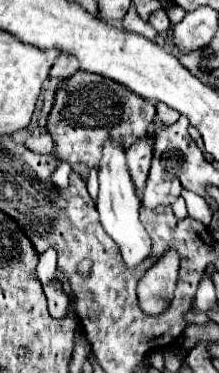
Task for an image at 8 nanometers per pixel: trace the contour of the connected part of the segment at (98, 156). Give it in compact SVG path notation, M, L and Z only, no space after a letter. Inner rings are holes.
M76 71L64 83L66 89L60 87L56 91L50 113L50 117L54 117L54 125L46 123L46 129L54 141L54 157L68 161L72 171L82 175L86 181L92 169L98 171L98 165L102 161L102 143L114 139L128 147L134 141L146 137L148 127L154 123L156 107L124 85L118 85L108 77L98 77L94 73Z

